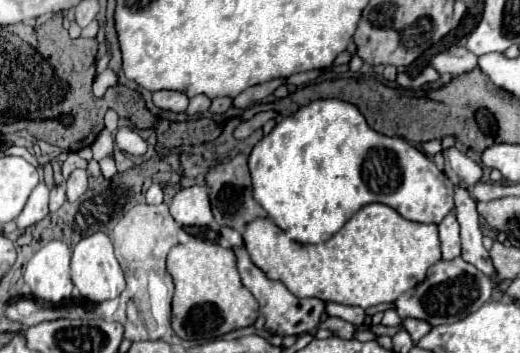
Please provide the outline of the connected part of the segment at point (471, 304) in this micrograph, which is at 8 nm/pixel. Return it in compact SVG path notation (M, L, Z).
M456 257L454 261L438 261L434 267L430 267L426 279L412 287L410 291L402 293L396 301L396 313L402 319L422 319L430 323L432 327L444 325L444 323L454 323L464 319L468 313L478 311L492 295L494 281L488 275L482 275L474 265L466 263L462 257Z

